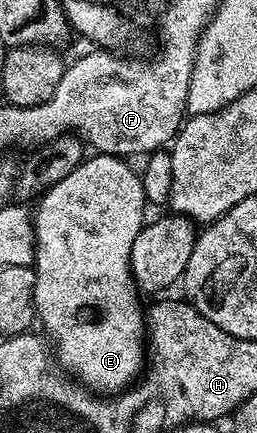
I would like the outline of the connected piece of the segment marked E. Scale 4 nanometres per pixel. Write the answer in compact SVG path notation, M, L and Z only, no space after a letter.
M92 154L84 158L72 173L67 174L66 178L53 185L44 195L39 197L37 208L34 208L35 223L35 244L36 253L34 261L34 271L36 281L34 282L34 304L36 306L36 320L38 324L48 331L47 339L51 341L54 347L54 358L60 362L65 373L68 373L75 381L84 383L93 391L100 394L117 394L123 392L141 375L142 369L146 364L146 312L142 307L140 309L141 297L138 295L138 289L132 278L132 247L134 238L138 238L140 229L146 223L144 217L144 208L146 201L142 182L137 169L132 169L127 159L118 156L106 156L103 154Z

